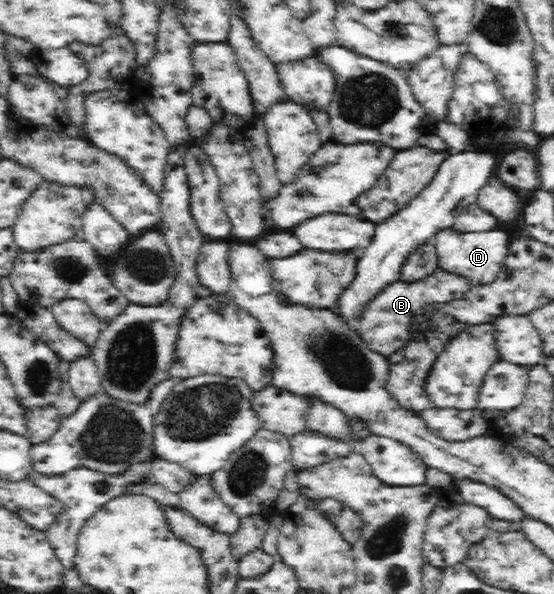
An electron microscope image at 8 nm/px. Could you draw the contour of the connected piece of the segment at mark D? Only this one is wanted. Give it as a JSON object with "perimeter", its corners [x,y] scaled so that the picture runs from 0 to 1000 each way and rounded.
{"perimeter":[[[814,382],[791,391],[778,409],[791,423],[791,448],[809,458],[841,465],[854,471],[857,481],[884,478],[903,461],[906,444],[919,426],[919,414],[928,397],[913,389],[883,387],[881,391],[827,394]]]}

